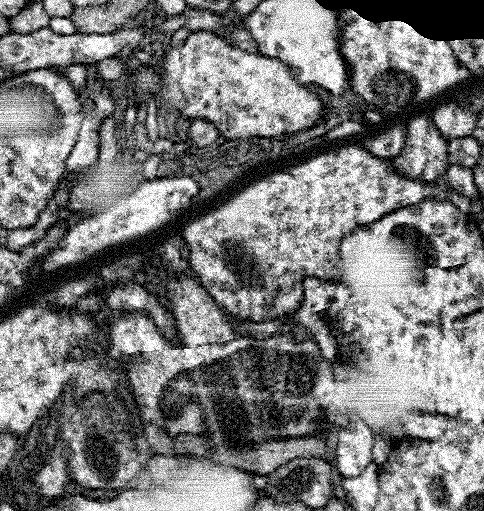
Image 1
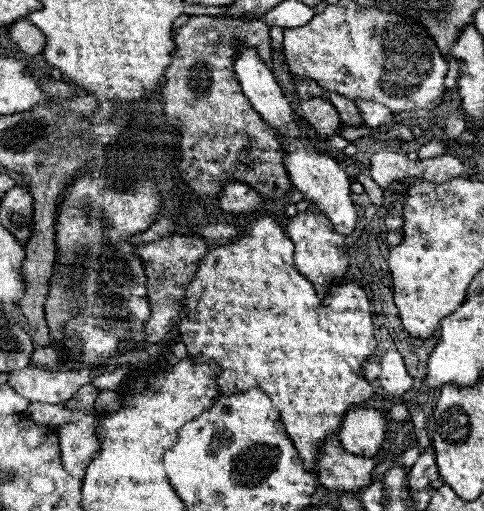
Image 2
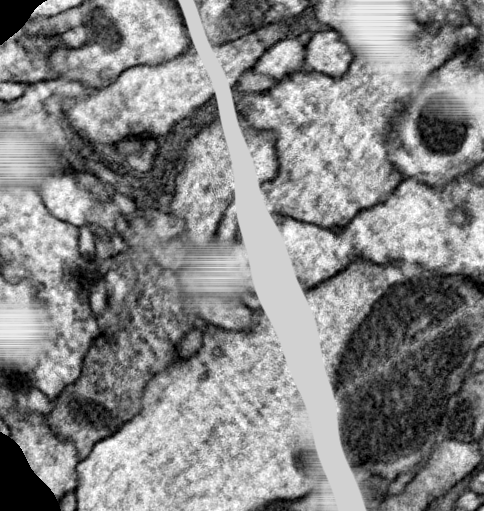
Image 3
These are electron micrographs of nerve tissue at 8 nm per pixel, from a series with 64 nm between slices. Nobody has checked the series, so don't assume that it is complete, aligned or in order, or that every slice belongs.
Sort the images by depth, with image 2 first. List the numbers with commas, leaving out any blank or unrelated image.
2, 1, 3

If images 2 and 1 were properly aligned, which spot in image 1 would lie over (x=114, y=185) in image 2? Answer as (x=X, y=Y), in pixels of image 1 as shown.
(x=157, y=365)

